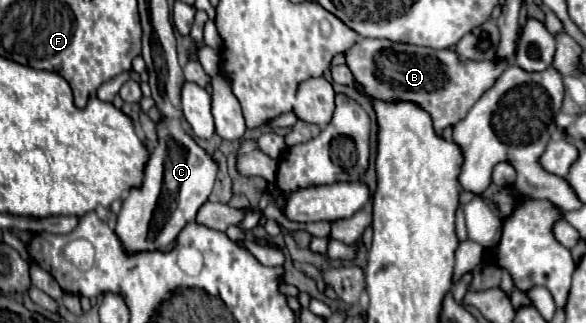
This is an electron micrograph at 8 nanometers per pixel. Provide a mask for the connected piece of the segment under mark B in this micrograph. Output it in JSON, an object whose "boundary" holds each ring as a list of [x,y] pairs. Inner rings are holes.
{"boundary":[[[359,39],[347,53],[347,65],[355,79],[365,87],[365,93],[377,99],[405,99],[421,105],[435,123],[435,131],[461,121],[469,107],[495,83],[495,79],[509,65],[507,61],[485,63],[461,63],[453,49],[429,49],[405,43],[391,43],[385,39]]]}

